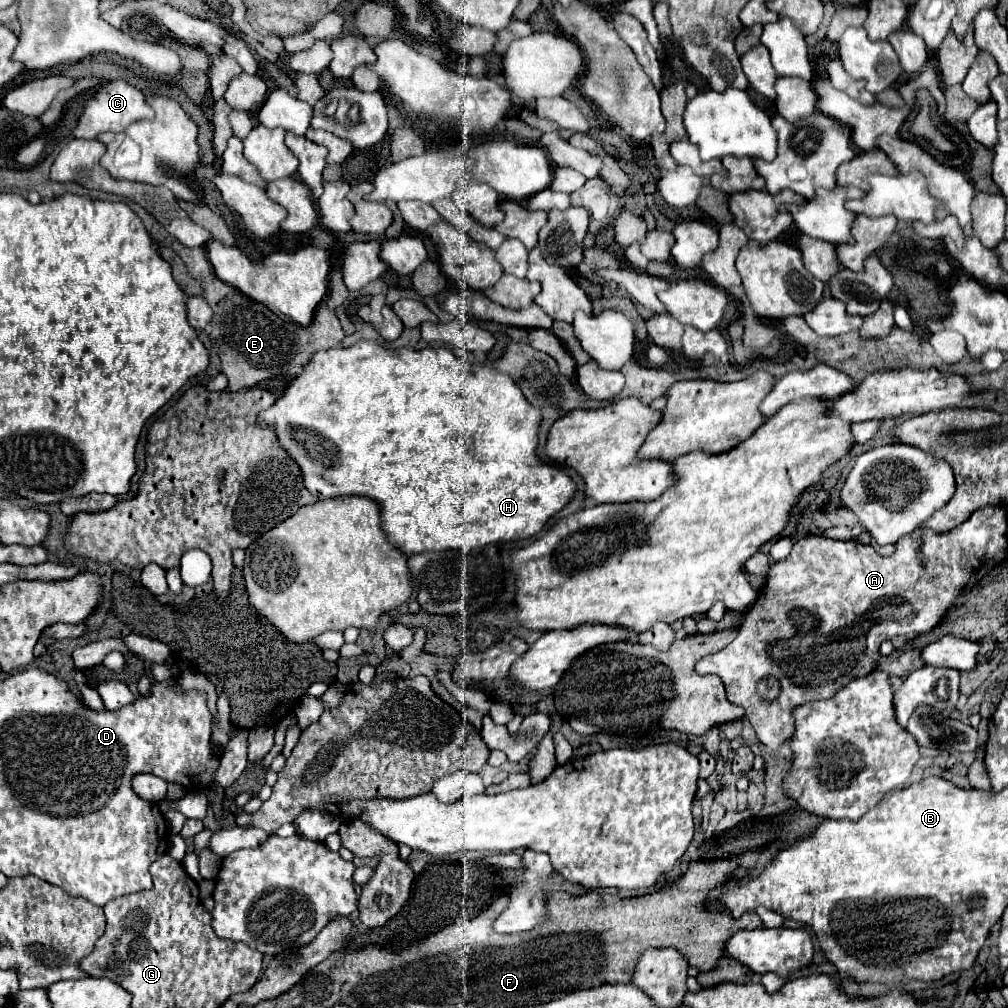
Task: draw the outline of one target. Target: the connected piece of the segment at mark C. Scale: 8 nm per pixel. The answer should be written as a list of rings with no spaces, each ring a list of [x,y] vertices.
[[[123,78],[111,80],[105,86],[101,86],[95,96],[87,102],[77,126],[75,126],[75,138],[97,138],[97,134],[101,132],[115,132],[115,130],[125,130],[125,126],[129,126],[129,122],[137,122],[141,118],[151,118],[153,110],[151,106],[145,102],[145,96],[139,88],[135,88],[133,84],[129,84]]]

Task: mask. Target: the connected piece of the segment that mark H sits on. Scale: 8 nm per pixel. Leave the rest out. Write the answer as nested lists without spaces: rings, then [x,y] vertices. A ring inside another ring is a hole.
[[[361,340],[355,342],[349,348],[329,348],[315,354],[315,358],[309,360],[305,370],[289,382],[287,390],[281,394],[281,398],[267,410],[259,414],[257,420],[261,426],[273,426],[277,430],[277,438],[283,450],[289,452],[291,458],[301,466],[305,486],[311,494],[317,494],[319,500],[323,498],[335,498],[345,494],[357,494],[367,496],[379,502],[381,506],[381,524],[387,532],[387,538],[391,544],[399,546],[405,554],[419,554],[419,552],[431,552],[431,550],[473,550],[479,546],[489,546],[495,542],[515,542],[523,538],[531,538],[543,530],[543,526],[549,522],[551,516],[555,516],[563,506],[567,506],[575,492],[577,484],[569,478],[567,472],[563,472],[559,466],[547,464],[537,456],[537,444],[539,444],[539,426],[541,426],[541,412],[533,408],[519,386],[509,378],[507,374],[481,364],[471,364],[461,358],[457,358],[451,350],[445,346],[427,346],[423,350],[411,350],[411,348],[399,348],[389,350],[379,346],[375,340]]]

